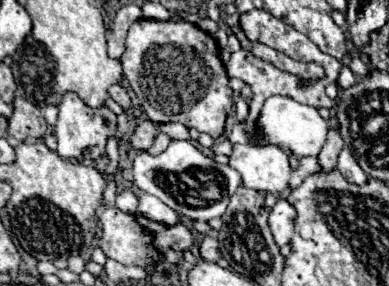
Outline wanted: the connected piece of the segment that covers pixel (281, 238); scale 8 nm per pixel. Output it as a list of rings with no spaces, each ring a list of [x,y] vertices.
[[[280,198],[276,206],[270,212],[270,230],[278,246],[284,246],[290,242],[292,232],[294,232],[294,220],[296,220],[296,210],[288,204],[288,200]]]

